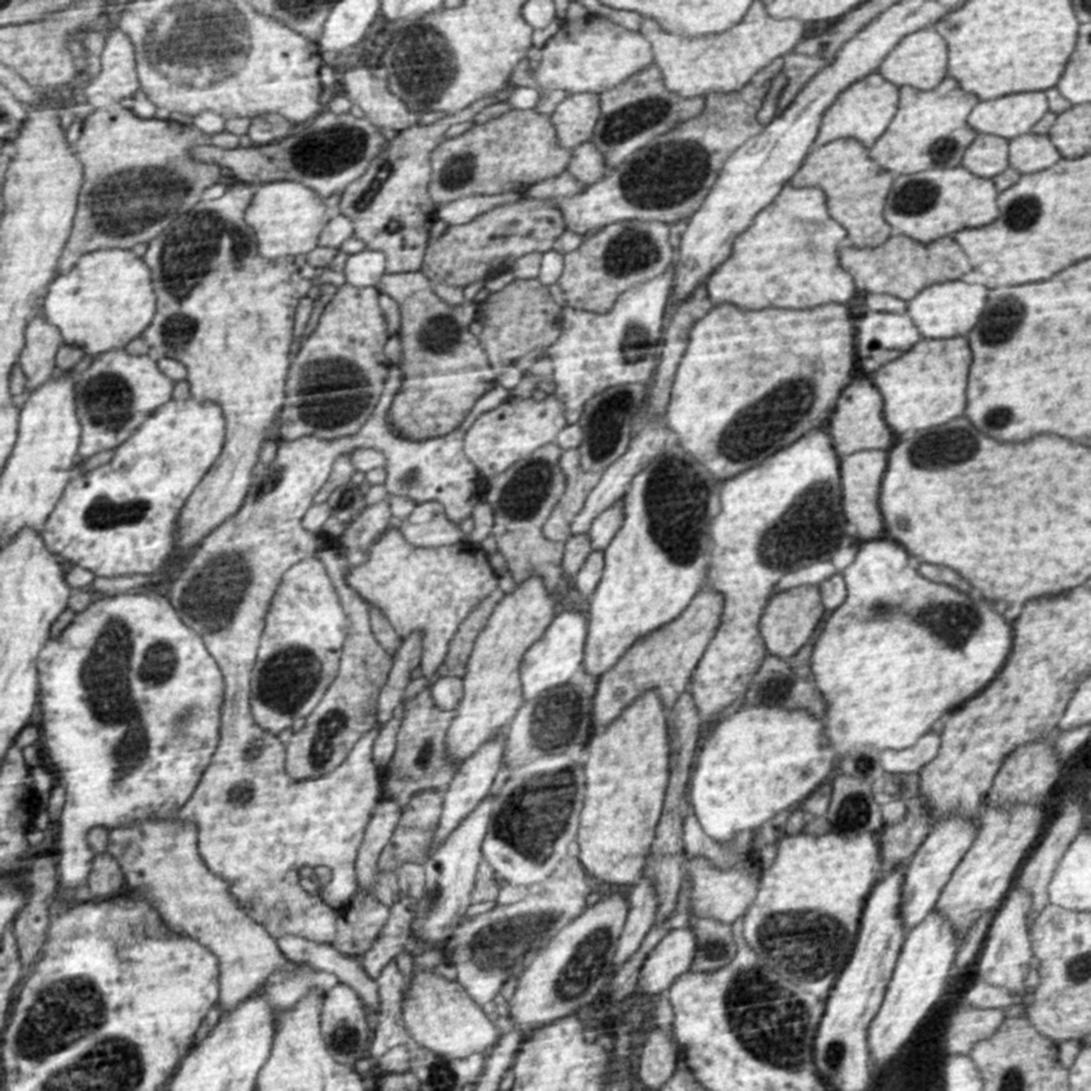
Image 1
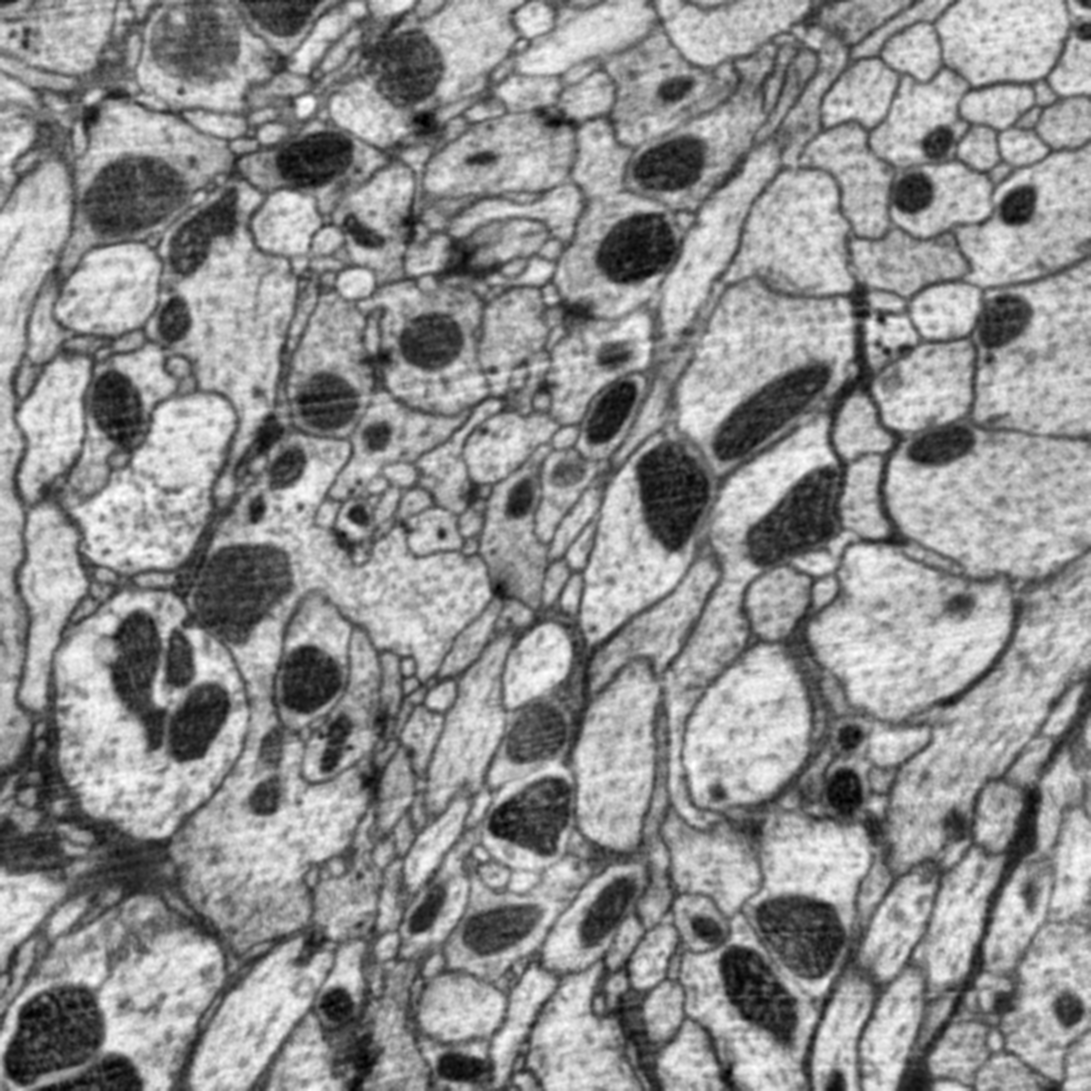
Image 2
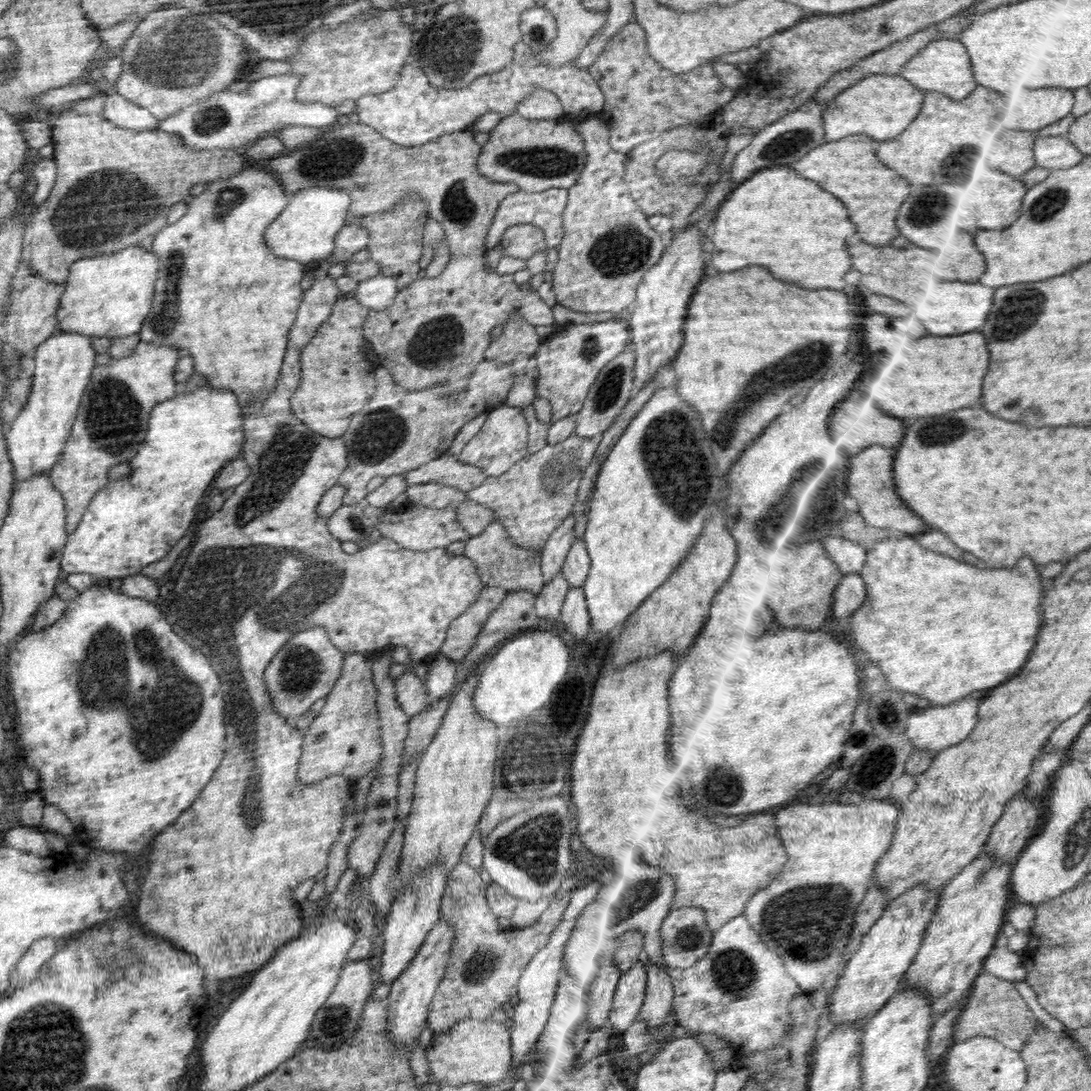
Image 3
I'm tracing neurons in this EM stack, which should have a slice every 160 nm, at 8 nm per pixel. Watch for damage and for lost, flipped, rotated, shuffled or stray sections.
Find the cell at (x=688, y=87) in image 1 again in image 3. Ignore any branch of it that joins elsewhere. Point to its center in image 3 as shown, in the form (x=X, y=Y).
(x=681, y=41)

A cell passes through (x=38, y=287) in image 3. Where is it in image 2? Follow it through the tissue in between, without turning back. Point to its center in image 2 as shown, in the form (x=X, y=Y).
(x=46, y=339)

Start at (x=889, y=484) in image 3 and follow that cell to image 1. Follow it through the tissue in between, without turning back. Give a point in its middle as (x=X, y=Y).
(x=862, y=473)

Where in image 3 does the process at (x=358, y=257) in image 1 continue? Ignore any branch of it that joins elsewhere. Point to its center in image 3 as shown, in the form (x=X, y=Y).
(x=378, y=292)

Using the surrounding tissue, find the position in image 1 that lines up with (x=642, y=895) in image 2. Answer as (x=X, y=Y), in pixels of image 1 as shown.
(x=644, y=914)

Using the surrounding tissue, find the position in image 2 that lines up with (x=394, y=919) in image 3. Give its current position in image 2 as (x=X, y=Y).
(x=394, y=896)

